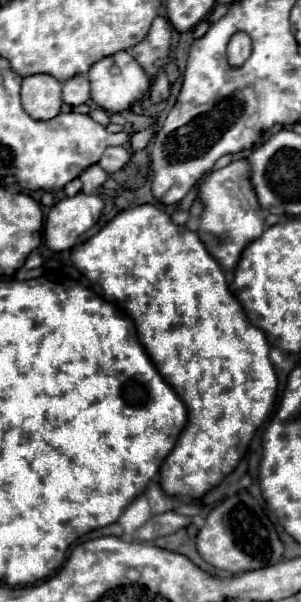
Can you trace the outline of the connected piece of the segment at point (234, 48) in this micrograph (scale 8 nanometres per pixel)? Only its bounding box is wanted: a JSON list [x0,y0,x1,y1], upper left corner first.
[228,33,252,67]

